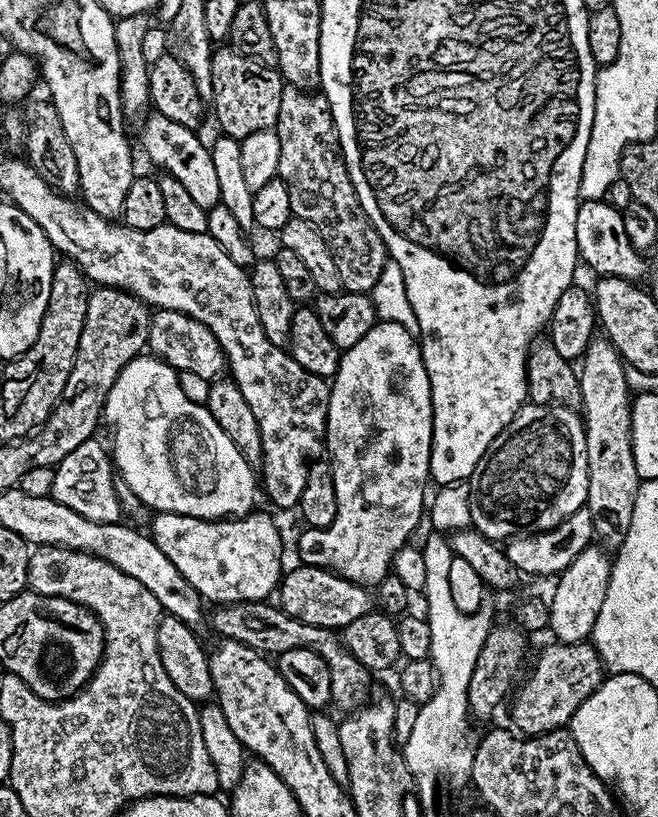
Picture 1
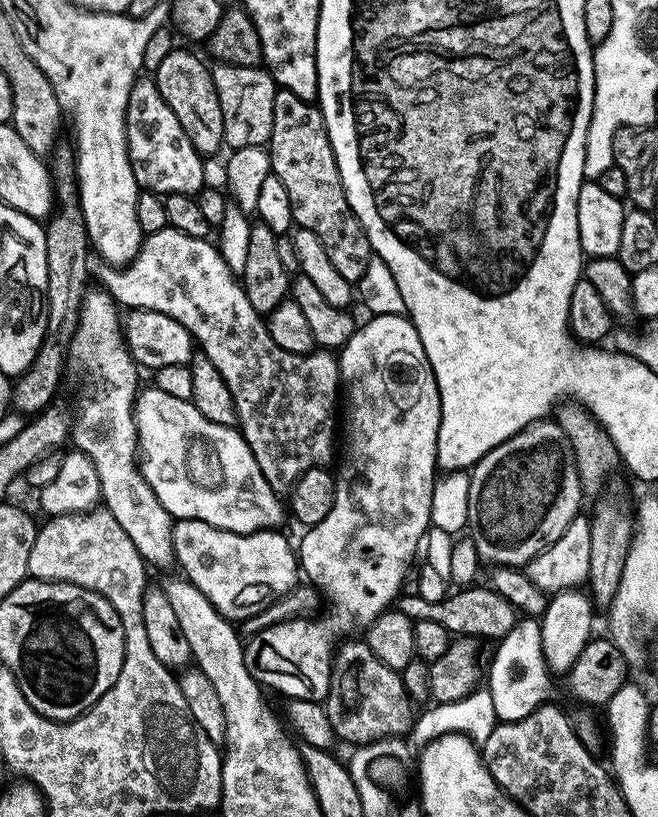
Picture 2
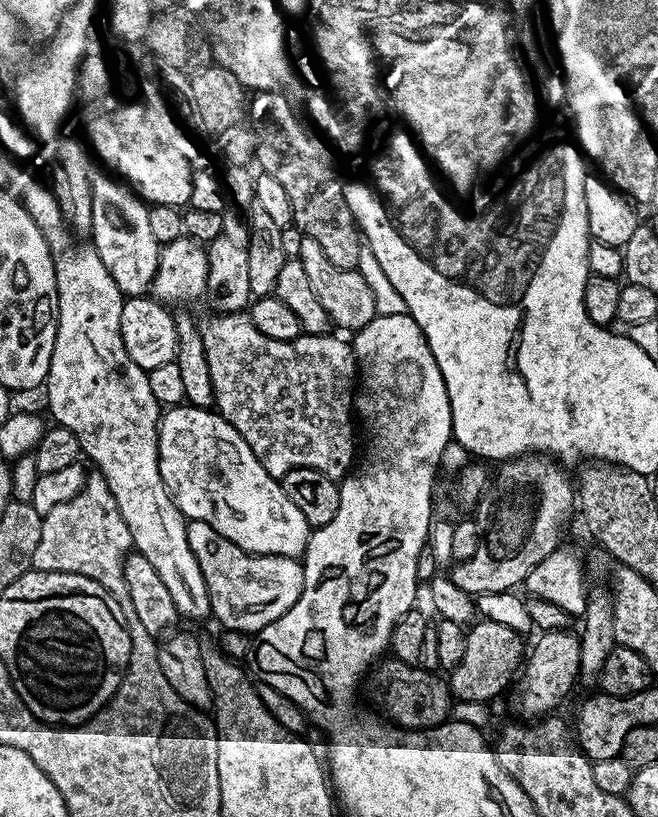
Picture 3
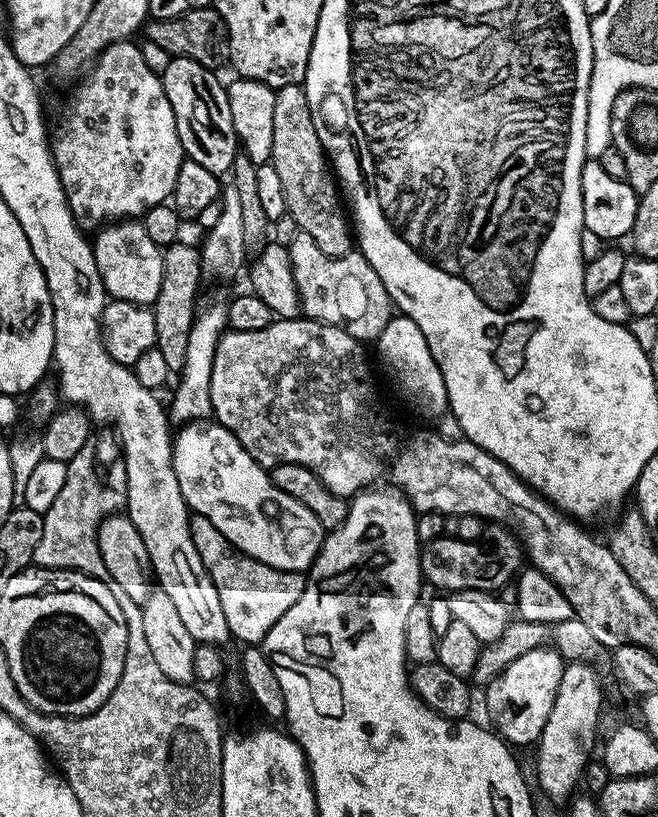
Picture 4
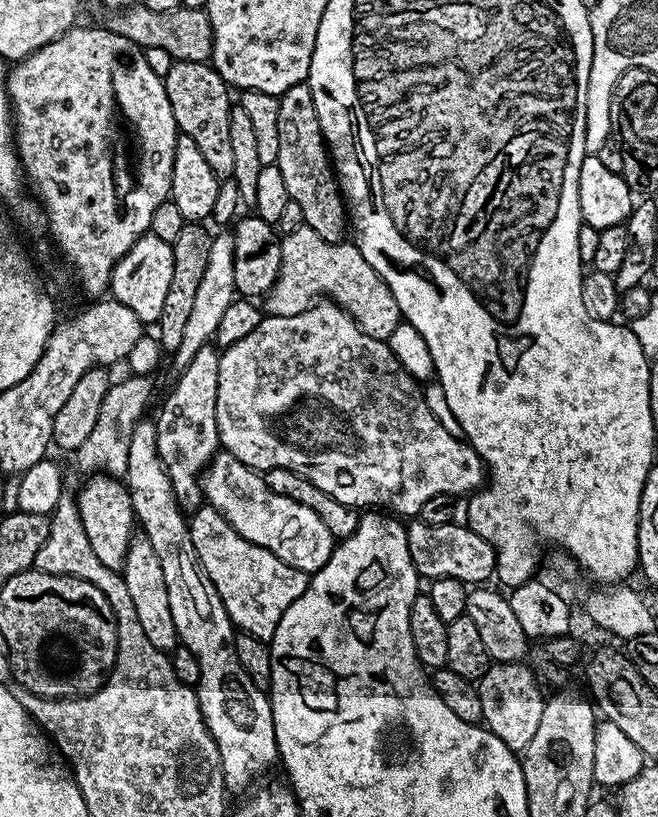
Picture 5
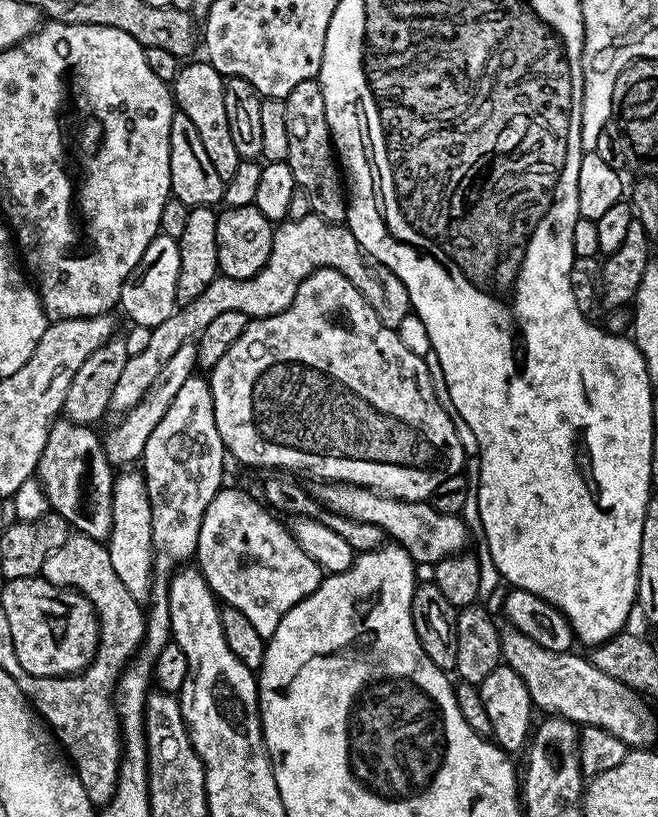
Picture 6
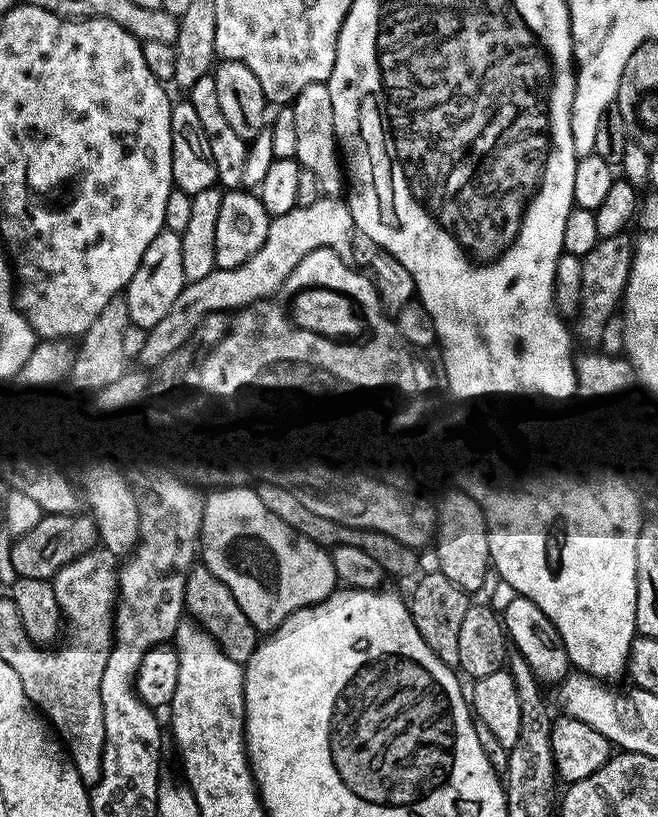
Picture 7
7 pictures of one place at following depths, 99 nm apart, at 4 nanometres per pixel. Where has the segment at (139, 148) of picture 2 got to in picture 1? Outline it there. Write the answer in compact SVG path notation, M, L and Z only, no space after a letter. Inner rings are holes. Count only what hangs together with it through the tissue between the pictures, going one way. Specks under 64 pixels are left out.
M159 114L149 115L143 124L144 129L140 132L140 144L144 147L145 154L158 167L164 168L160 170L178 178L178 182L182 182L182 186L186 186L186 190L190 190L190 194L194 197L194 202L198 202L198 206L209 209L220 203L218 174L214 174L214 162L209 145L207 143L200 144L199 138L196 137L197 133L193 129Z

